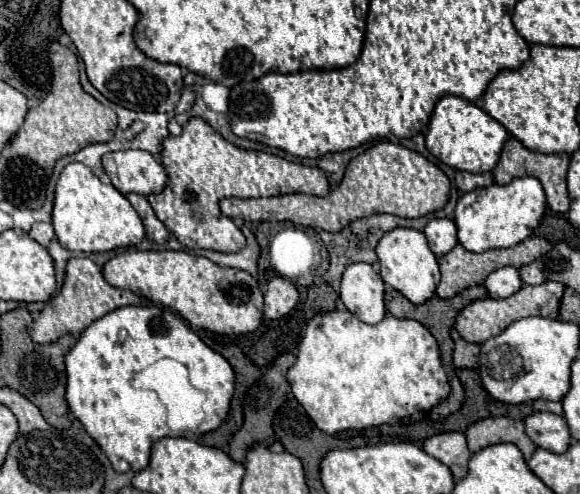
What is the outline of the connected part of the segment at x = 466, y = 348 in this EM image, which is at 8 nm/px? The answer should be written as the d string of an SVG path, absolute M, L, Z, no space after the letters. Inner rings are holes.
M452 331L450 337L452 337L452 341L454 341L454 353L452 353L454 367L476 369L476 367L478 367L478 351L480 351L480 347L478 347L476 343L464 341L456 331Z

